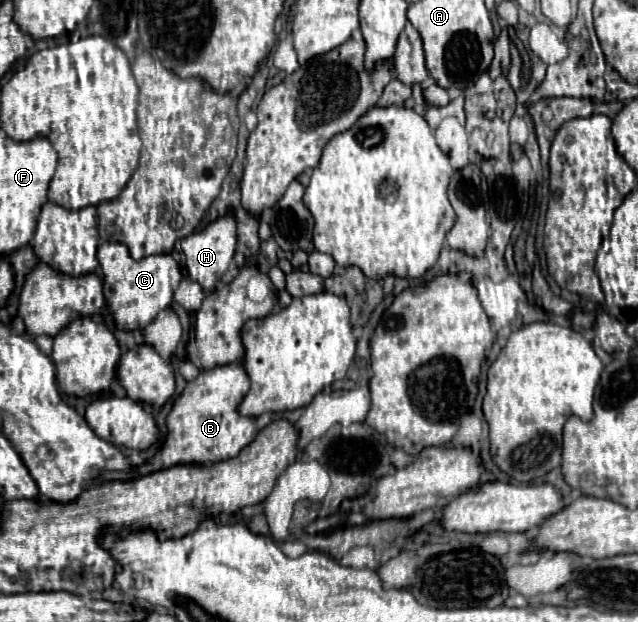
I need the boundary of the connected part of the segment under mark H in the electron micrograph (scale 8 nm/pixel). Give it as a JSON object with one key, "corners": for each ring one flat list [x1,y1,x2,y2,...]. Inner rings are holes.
{"corners":[[228,210,218,220,210,222,202,232,194,232,194,234,182,238,180,252,184,254,184,266,190,274,190,278,198,280,198,284,204,290,214,290,218,280,222,278,222,274,228,270,230,260,234,258,236,244,238,244,238,226,236,226,236,218,234,218,232,210]]}

